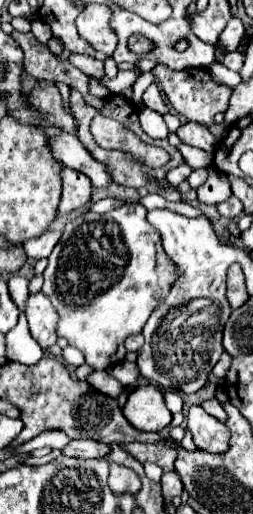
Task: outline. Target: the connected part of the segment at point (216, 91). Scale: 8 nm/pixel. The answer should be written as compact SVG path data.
M158 64L158 66L152 70L152 74L154 74L154 78L158 80L158 84L162 86L162 90L166 92L170 104L174 106L174 110L176 110L178 114L186 116L188 120L206 124L216 140L221 142L227 136L229 127L224 123L216 124L214 122L214 116L216 116L218 112L224 112L224 110L228 108L228 98L230 98L232 92L230 92L228 86L214 82L212 76L210 76L210 72L208 72L208 68L198 68L198 70L200 70L198 74L194 74L192 70L180 70L180 72L176 72L176 70L168 70L166 66L160 66L160 64Z

